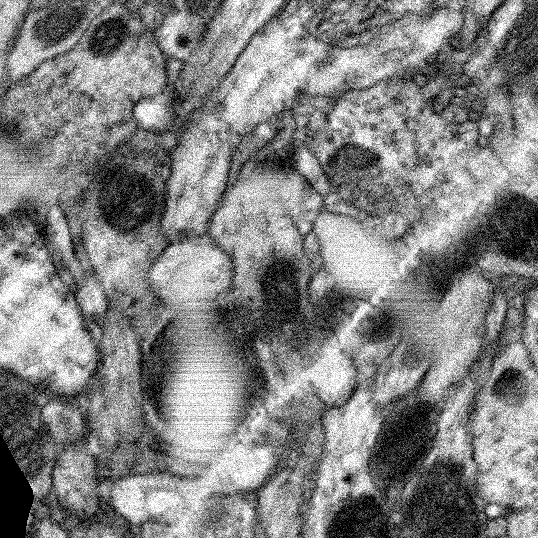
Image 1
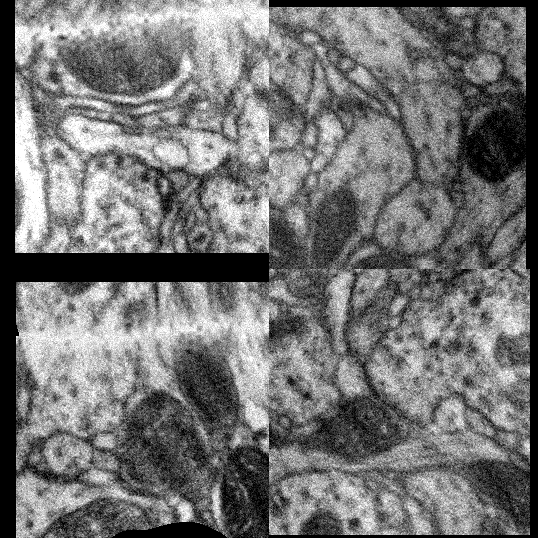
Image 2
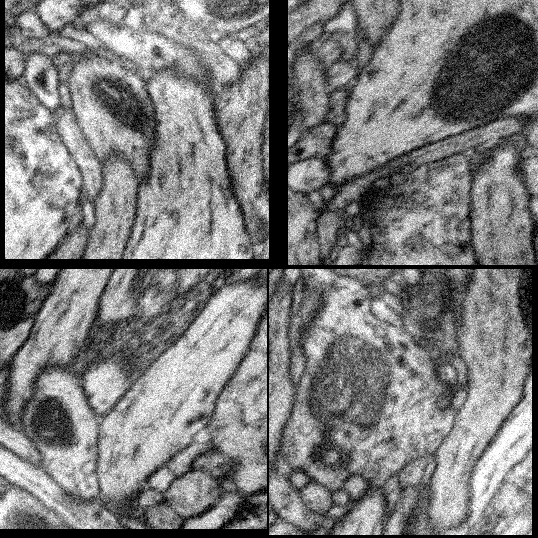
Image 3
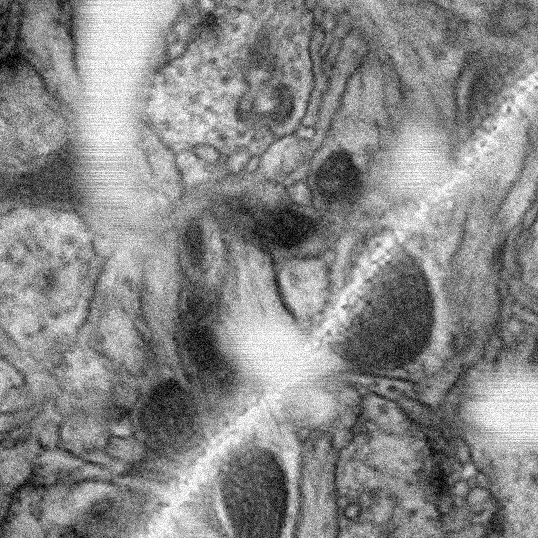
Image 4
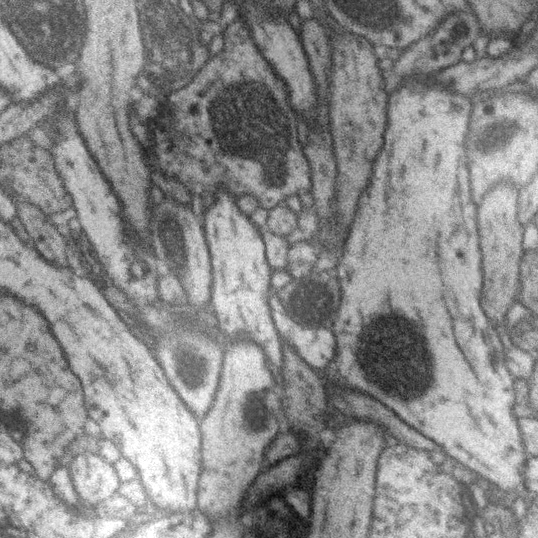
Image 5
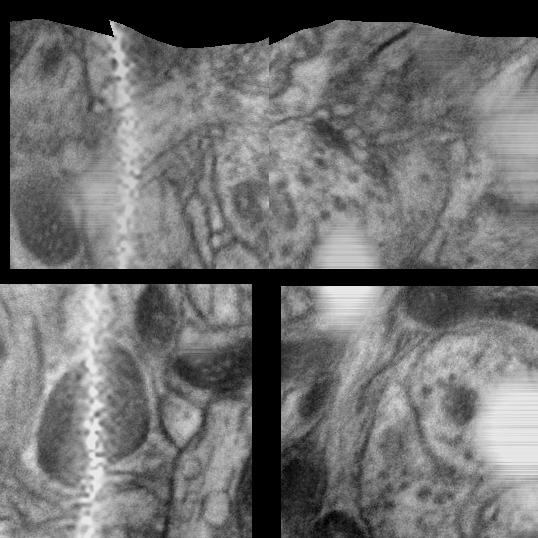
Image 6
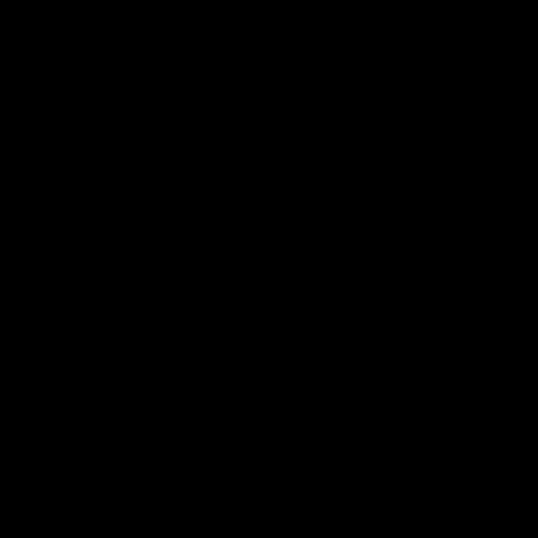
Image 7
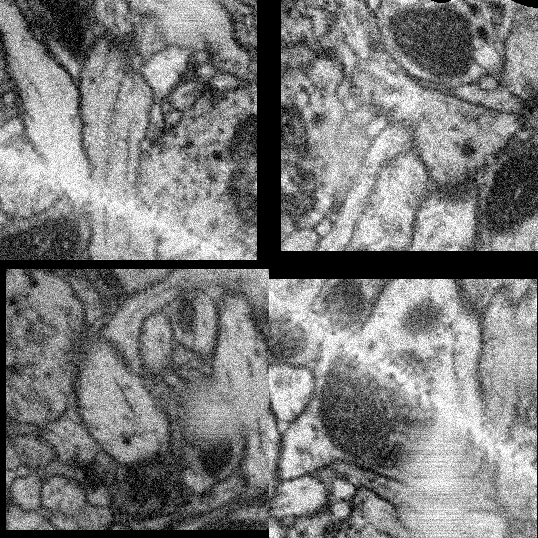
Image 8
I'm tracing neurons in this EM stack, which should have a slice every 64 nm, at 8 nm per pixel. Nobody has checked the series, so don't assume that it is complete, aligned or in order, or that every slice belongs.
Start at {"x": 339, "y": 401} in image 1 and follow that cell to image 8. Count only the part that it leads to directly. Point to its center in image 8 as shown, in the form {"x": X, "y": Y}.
{"x": 289, "y": 389}

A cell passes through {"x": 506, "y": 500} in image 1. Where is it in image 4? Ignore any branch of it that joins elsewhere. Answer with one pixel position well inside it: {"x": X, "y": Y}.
{"x": 90, "y": 385}

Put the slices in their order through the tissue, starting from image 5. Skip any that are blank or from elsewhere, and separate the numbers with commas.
5, 3, 8, 4, 6, 2, 1

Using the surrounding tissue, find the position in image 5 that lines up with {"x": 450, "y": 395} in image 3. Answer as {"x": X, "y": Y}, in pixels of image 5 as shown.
{"x": 148, "y": 125}

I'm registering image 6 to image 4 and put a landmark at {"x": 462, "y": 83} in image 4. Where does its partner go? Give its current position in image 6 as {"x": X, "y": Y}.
{"x": 76, "y": 205}

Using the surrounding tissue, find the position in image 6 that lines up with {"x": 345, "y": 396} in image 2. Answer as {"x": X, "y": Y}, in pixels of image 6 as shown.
{"x": 433, "y": 260}

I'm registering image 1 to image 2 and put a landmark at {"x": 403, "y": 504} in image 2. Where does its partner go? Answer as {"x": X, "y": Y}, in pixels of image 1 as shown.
{"x": 505, "y": 311}

